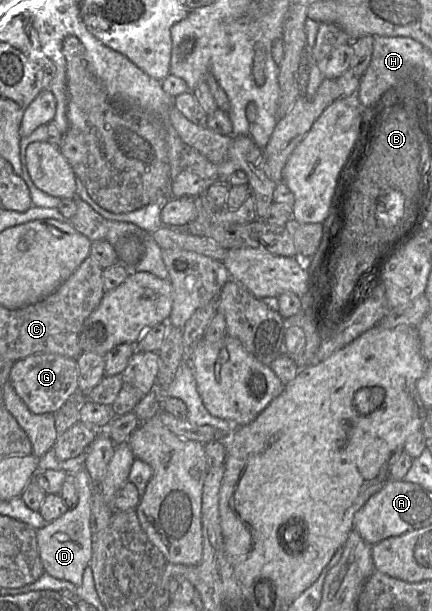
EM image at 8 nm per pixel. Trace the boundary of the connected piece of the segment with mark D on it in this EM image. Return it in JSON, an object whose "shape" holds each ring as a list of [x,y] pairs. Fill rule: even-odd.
{"shape":[[[84,467],[73,474],[75,476],[74,485],[78,494],[77,505],[59,518],[38,529],[37,544],[44,572],[54,578],[69,581],[79,586],[82,583],[83,572],[92,555],[90,498],[94,491],[94,485]]]}

